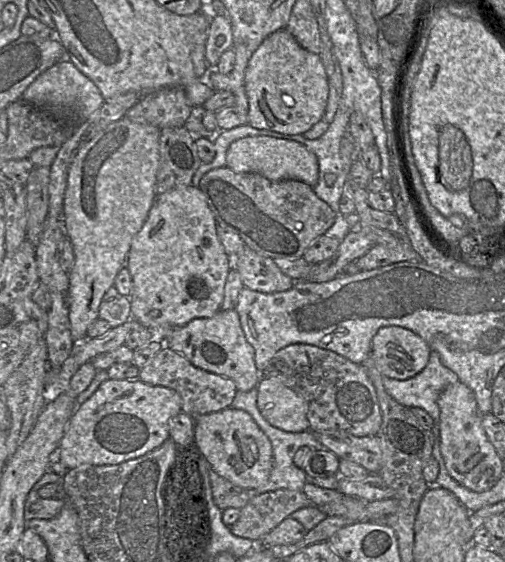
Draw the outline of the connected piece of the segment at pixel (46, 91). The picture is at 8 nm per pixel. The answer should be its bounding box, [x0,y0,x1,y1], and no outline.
[22,61,105,120]

